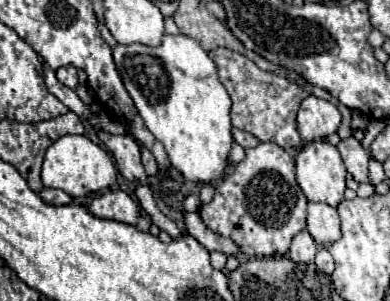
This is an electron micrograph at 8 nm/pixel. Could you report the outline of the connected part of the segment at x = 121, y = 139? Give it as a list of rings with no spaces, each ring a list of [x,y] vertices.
[[[103,131],[97,135],[99,135],[101,143],[113,153],[117,169],[125,179],[147,183],[147,175],[145,175],[145,169],[141,165],[141,151],[139,151],[139,145],[135,143],[133,137],[129,137],[129,135],[107,135]]]

